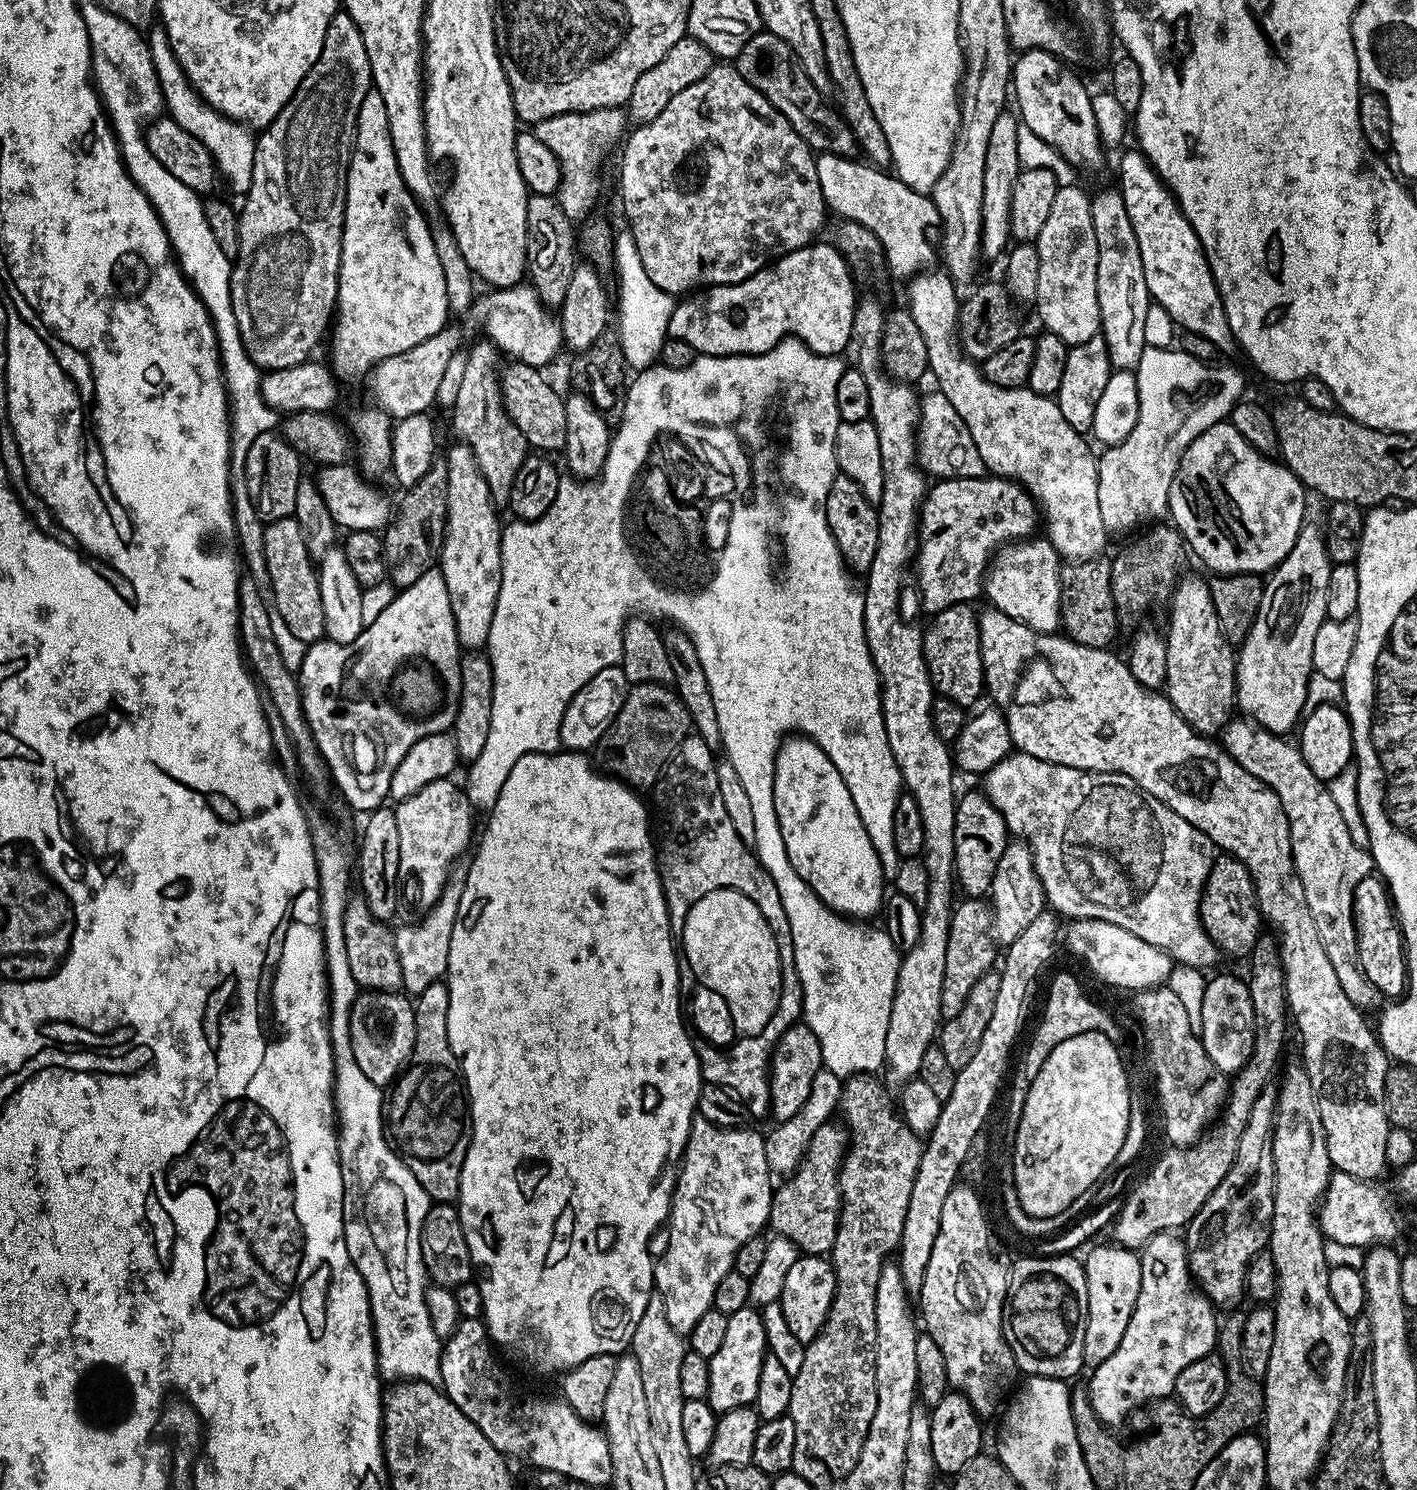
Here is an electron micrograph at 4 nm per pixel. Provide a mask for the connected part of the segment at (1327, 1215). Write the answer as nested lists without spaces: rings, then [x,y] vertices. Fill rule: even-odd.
[[[1333,1171],[1324,1198],[1318,1205],[1320,1230],[1329,1241],[1364,1250],[1369,1246],[1387,1245],[1399,1234],[1396,1216],[1392,1213],[1387,1198],[1376,1187],[1375,1183],[1367,1180],[1359,1180],[1345,1172]]]

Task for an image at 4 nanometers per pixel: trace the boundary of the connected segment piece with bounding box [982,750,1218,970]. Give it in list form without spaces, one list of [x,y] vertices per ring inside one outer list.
[[[1016,750],[1006,758],[1002,758],[1002,762],[998,762],[998,766],[983,773],[982,780],[984,780],[984,785],[982,785],[984,795],[990,798],[990,802],[994,802],[994,806],[1002,814],[1009,833],[1027,844],[1028,849],[1032,851],[1036,876],[1044,887],[1045,901],[1061,917],[1068,916],[1067,918],[1072,920],[1101,920],[1110,922],[1114,926],[1122,926],[1122,930],[1130,930],[1130,934],[1142,938],[1142,942],[1150,942],[1150,946],[1158,946],[1162,951],[1168,953],[1177,965],[1208,970],[1208,967],[1215,962],[1216,956],[1218,957],[1218,949],[1206,934],[1200,921],[1200,899],[1204,893],[1204,883],[1210,874],[1214,859],[1214,845],[1205,832],[1190,826],[1190,822],[1186,822],[1186,818],[1174,814],[1174,810],[1170,810],[1170,806],[1166,806],[1158,798],[1154,798],[1146,790],[1142,790],[1142,786],[1138,786],[1138,782],[1134,782],[1134,778],[1126,778],[1126,774],[1121,772],[1087,772],[1074,766],[1046,762],[1042,758],[1034,758],[1030,754]]]

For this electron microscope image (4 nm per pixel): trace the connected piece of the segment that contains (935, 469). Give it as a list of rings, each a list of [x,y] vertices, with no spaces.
[[[932,390],[928,397],[920,400],[916,455],[921,469],[932,478],[982,476],[986,472],[982,454],[978,454],[978,446],[974,446],[974,438],[970,438],[966,422],[962,422],[958,410],[950,406],[950,398],[946,398],[939,390]]]

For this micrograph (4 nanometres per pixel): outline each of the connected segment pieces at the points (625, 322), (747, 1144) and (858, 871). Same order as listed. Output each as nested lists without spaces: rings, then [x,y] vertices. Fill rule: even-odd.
[[[617,231],[614,236],[614,273],[616,272],[617,278],[620,279],[620,328],[618,327],[618,335],[625,365],[648,364],[651,362],[652,356],[656,358],[661,355],[661,345],[666,340],[674,300],[669,293],[658,290],[658,286],[654,286],[654,282],[650,282],[650,278],[642,266],[642,258],[638,258],[638,246],[634,242],[631,231],[623,231]]]
[[[700,1115],[692,1117],[690,1134],[680,1158],[676,1174],[676,1184],[672,1187],[672,1209],[668,1212],[668,1245],[654,1264],[654,1288],[662,1298],[666,1319],[679,1336],[687,1337],[694,1330],[698,1318],[706,1314],[714,1302],[714,1290],[718,1282],[733,1271],[736,1255],[742,1242],[761,1235],[768,1224],[772,1209],[774,1173],[768,1169],[764,1136],[756,1133],[752,1126],[723,1128],[706,1122]]]
[[[799,734],[785,739],[776,752],[774,814],[794,870],[826,906],[849,918],[868,918],[864,916],[881,911],[886,899],[884,866],[858,816],[854,798],[834,762],[813,740]]]

